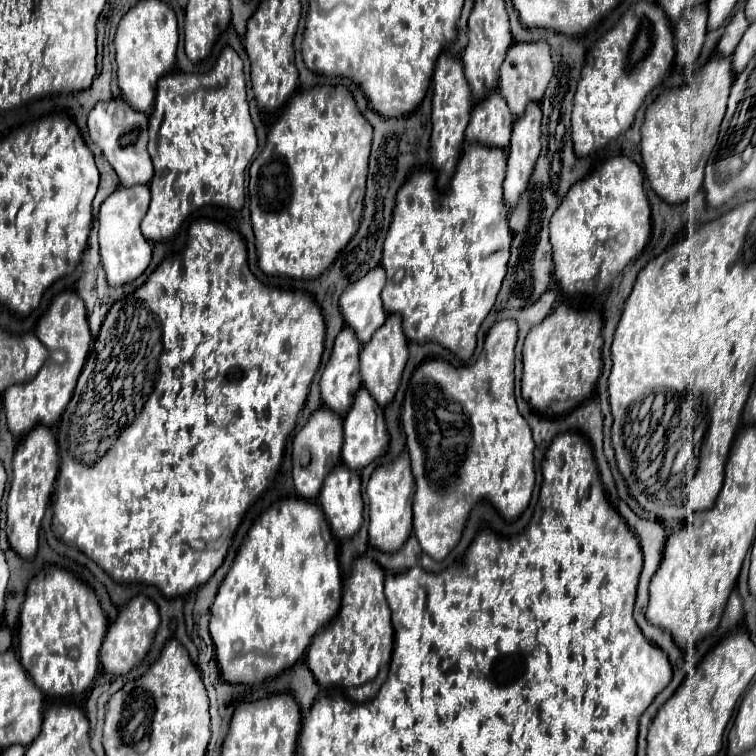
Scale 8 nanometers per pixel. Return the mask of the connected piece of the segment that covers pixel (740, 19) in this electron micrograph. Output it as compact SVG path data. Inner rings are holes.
M741 5L741 7L737 9L737 13L733 15L733 19L729 21L729 25L725 27L725 33L723 33L723 37L721 37L719 45L717 45L717 53L723 55L723 57L731 55L731 53L735 51L739 39L741 39L743 33L747 31L747 27L749 27L749 21L747 21L747 17L745 17L745 5Z

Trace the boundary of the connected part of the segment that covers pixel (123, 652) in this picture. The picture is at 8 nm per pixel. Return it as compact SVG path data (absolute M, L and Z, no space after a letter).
M137 595L127 605L123 605L119 615L117 615L117 619L109 625L107 635L103 639L103 645L101 645L101 651L99 651L99 657L101 657L105 673L125 675L135 665L139 665L143 661L145 653L151 647L151 641L155 637L157 627L159 627L159 609L145 595Z

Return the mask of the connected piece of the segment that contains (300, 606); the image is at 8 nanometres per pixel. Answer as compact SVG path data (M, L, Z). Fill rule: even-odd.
M287 497L273 503L249 529L229 573L219 587L215 603L211 605L209 631L223 679L229 683L259 685L267 677L291 667L305 653L311 635L335 619L339 599L341 571L337 563L337 545L327 521L323 519L323 511L319 511L315 503L301 497Z

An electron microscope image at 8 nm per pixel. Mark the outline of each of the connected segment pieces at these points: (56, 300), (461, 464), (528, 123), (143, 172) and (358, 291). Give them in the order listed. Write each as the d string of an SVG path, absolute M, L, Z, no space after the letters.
M63 291L57 297L53 297L47 311L41 315L37 323L35 335L47 347L47 353L49 353L47 361L31 381L15 383L7 387L7 391L3 393L7 425L15 437L27 435L27 431L31 431L35 423L53 425L63 415L73 395L77 377L85 365L87 353L91 349L91 339L93 339L87 323L87 309L81 297L75 291Z
M515 319L499 321L489 329L483 351L471 367L457 369L443 359L429 359L415 369L409 381L401 423L407 437L413 475L417 481L417 493L413 503L413 533L419 539L423 553L427 553L435 561L443 561L457 545L465 519L475 501L489 499L507 521L517 519L529 505L535 483L535 443L531 437L531 427L527 419L519 413L513 393L513 361L517 337L519 327Z
M529 103L523 117L513 123L511 145L507 155L507 177L505 177L505 201L513 209L519 201L523 187L527 187L533 165L541 151L541 107Z
M111 99L97 103L87 117L87 127L91 141L99 145L103 157L115 169L123 187L131 187L137 183L149 183L153 177L153 163L147 153L147 115L135 111L125 99Z
M375 267L375 271L369 271L363 279L347 287L339 299L343 319L355 331L361 343L367 343L387 319L381 303L381 291L385 285L387 275L383 267Z

